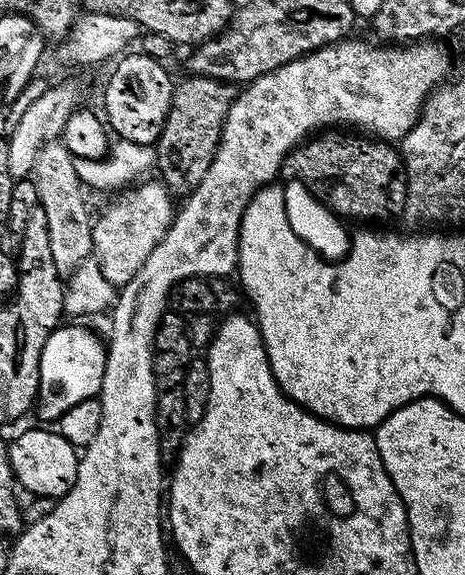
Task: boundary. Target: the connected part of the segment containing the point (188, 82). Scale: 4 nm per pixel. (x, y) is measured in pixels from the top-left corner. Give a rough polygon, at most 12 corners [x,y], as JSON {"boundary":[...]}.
{"boundary":[[187,75],[157,142],[157,172],[186,199],[205,179],[236,86]]}

